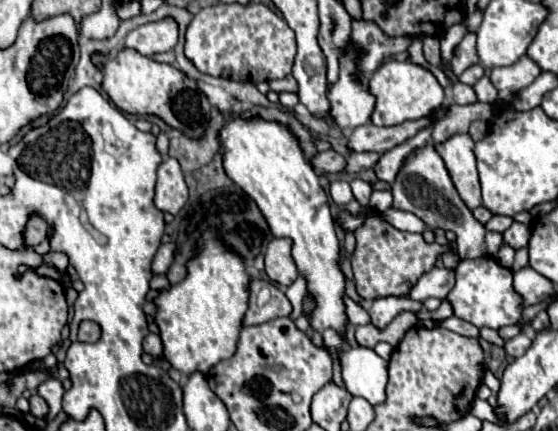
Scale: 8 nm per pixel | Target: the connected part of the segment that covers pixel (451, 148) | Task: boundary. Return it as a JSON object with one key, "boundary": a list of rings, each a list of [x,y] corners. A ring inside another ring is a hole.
{"boundary":[[[453,134],[445,142],[437,144],[433,142],[435,150],[443,158],[449,176],[463,198],[463,202],[473,210],[475,206],[481,204],[481,188],[479,188],[479,178],[477,178],[477,168],[475,168],[475,156],[473,156],[473,146],[475,140],[469,134]]]}

